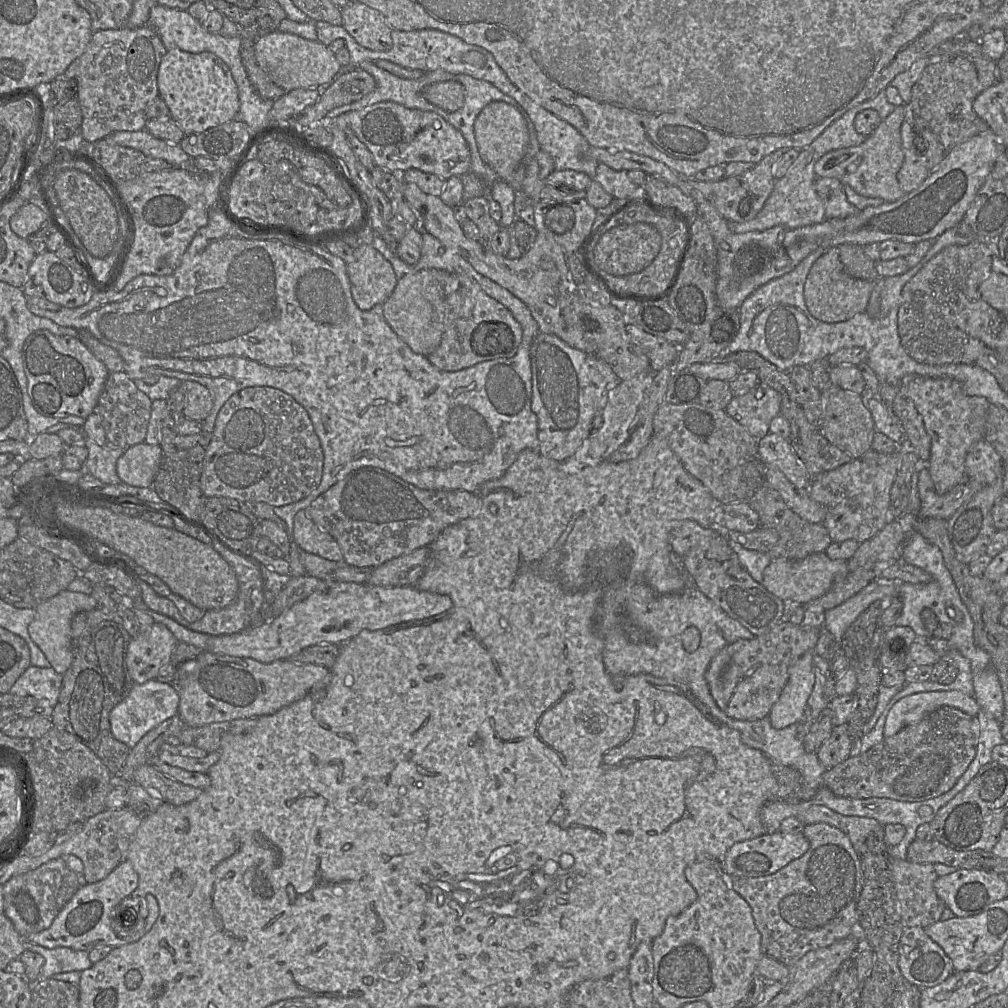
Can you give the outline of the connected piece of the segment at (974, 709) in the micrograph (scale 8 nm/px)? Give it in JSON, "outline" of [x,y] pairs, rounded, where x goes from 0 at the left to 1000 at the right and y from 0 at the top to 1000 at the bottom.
{"outline":[[[951,686],[913,687],[893,693],[883,703],[878,721],[877,731],[884,731],[897,721],[908,718],[925,705],[941,700],[969,711],[972,700],[965,691]]]}

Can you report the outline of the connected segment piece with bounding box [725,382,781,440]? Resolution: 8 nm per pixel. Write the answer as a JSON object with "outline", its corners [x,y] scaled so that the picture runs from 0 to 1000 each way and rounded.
{"outline":[[[752,379],[742,389],[728,393],[719,408],[753,437],[763,430],[763,421],[768,414],[775,411],[774,406],[773,390]]]}

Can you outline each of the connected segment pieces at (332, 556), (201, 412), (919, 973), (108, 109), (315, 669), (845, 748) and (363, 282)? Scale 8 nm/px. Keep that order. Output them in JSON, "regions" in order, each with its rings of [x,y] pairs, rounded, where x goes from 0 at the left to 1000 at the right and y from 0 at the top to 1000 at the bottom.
{"regions":[[[[297,506],[291,517],[291,534],[302,547],[321,555],[339,558],[341,553],[335,538]]],[[[182,377],[179,383],[183,391],[183,405],[180,412],[187,416],[201,418],[211,404],[211,391],[195,378]]],[[[914,920],[897,921],[891,958],[896,969],[913,981],[930,978],[946,964],[943,951]]],[[[146,25],[92,33],[83,53],[63,71],[77,84],[76,97],[82,115],[79,132],[84,140],[93,142],[112,131],[144,128],[145,108],[158,95],[156,73],[165,52],[157,33]]],[[[199,646],[193,655],[182,659],[182,663],[187,665],[187,671],[178,684],[177,708],[188,721],[273,708],[301,693],[327,670],[323,662],[309,658],[289,655],[259,658],[207,646]]],[[[840,717],[827,721],[822,732],[817,735],[810,748],[820,764],[845,749],[845,731]]],[[[370,243],[351,247],[349,258],[344,261],[344,272],[350,298],[358,308],[367,308],[374,302],[380,302],[390,291],[395,279],[388,261]]]]}

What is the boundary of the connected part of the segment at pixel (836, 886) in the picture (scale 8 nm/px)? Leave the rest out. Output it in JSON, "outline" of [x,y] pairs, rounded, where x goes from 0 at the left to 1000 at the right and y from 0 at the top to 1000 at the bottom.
{"outline":[[[809,816],[809,817],[800,818],[796,826],[803,834],[803,842],[794,851],[785,854],[779,860],[761,869],[747,870],[747,871],[733,871],[729,873],[727,873],[727,871],[723,871],[726,882],[729,885],[731,885],[734,889],[736,889],[745,900],[749,918],[755,927],[756,946],[777,955],[781,959],[787,958],[801,944],[822,938],[850,925],[851,923],[850,896],[856,880],[853,848],[848,844],[842,830],[836,824],[819,816]]]}

